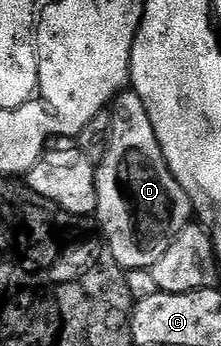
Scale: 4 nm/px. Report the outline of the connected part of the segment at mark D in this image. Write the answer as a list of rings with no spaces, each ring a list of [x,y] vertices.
[[[133,89],[119,91],[112,100],[110,140],[102,162],[96,167],[96,193],[96,220],[98,219],[99,225],[102,226],[102,235],[110,246],[109,258],[123,269],[153,268],[154,263],[164,257],[175,232],[187,226],[189,219],[186,218],[191,218],[192,208],[188,193],[174,180],[174,174],[166,164],[166,158],[160,149],[156,129],[152,129],[152,121],[148,121],[144,101],[140,101]]]

